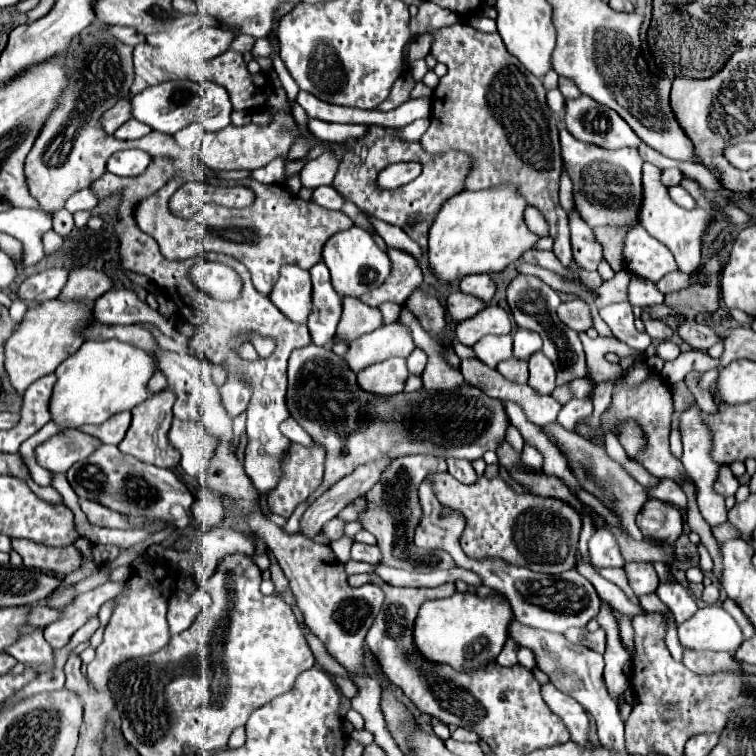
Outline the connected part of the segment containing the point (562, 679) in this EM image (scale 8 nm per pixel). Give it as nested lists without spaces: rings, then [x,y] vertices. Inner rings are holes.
[[[512,618],[510,628],[508,628],[508,636],[524,648],[530,648],[536,656],[536,664],[538,668],[548,674],[550,682],[564,694],[572,696],[578,704],[584,706],[584,710],[588,710],[596,724],[598,724],[598,738],[604,746],[614,748],[616,752],[624,752],[624,722],[616,712],[616,702],[610,698],[610,694],[606,692],[606,682],[604,682],[604,656],[600,652],[594,652],[582,644],[572,644],[564,638],[564,634],[556,634],[556,632],[546,632],[546,630],[538,630],[538,628],[530,628],[526,624],[518,624],[518,620]]]

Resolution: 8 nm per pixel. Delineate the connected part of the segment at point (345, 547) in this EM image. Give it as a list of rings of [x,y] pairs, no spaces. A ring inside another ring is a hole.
[[[342,536],[340,539],[335,540],[330,544],[336,558],[338,558],[340,562],[347,563],[351,560],[350,549],[352,542],[353,539],[347,536]]]

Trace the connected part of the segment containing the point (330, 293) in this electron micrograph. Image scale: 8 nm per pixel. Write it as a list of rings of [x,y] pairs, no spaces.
[[[322,260],[310,268],[310,276],[314,308],[308,318],[308,330],[316,346],[328,346],[334,340],[334,332],[340,322],[342,296],[332,288],[330,272]]]

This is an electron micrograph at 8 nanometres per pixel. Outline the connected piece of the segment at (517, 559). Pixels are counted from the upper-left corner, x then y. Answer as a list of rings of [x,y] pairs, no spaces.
[[[448,472],[430,474],[430,476],[426,476],[426,480],[432,484],[432,490],[442,506],[456,508],[458,512],[462,512],[466,516],[466,528],[460,536],[460,546],[468,558],[474,558],[474,560],[502,558],[504,562],[510,562],[514,566],[524,566],[534,572],[564,572],[564,570],[570,570],[576,566],[582,518],[566,502],[556,500],[556,498],[536,496],[536,494],[522,494],[522,496],[514,494],[514,490],[498,476],[492,480],[486,480],[484,476],[480,476],[478,482],[472,486],[460,484]]]

